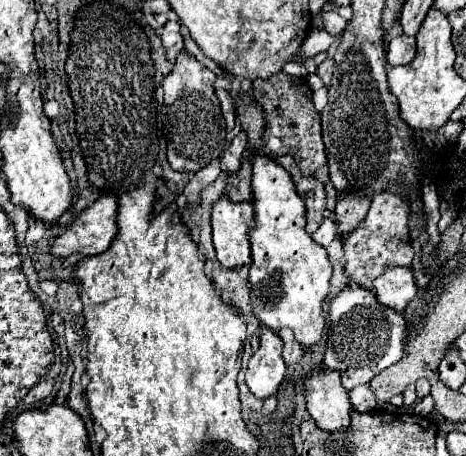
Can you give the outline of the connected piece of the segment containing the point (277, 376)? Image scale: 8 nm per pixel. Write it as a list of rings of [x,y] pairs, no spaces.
[[[261,327],[261,345],[247,365],[247,387],[257,399],[277,395],[285,379],[285,363],[281,357],[283,341],[267,327]]]

